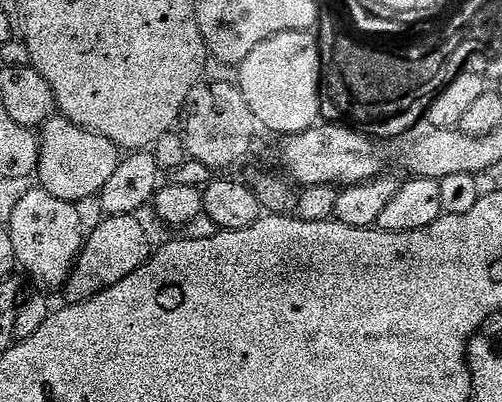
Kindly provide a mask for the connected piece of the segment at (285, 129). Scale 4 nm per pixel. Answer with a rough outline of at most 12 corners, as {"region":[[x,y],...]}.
{"region":[[314,31],[282,32],[238,65],[258,123],[320,123]]}

